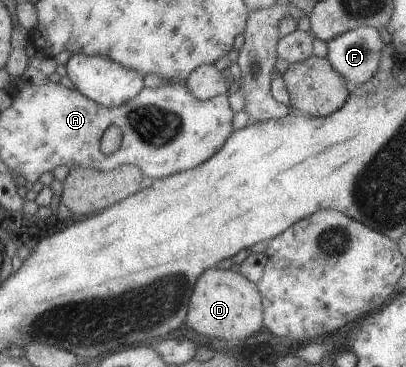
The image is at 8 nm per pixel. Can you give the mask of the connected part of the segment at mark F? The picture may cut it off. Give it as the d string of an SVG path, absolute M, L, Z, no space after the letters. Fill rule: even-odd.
M361 26L330 39L326 58L346 81L364 84L378 72L385 46L379 28Z

